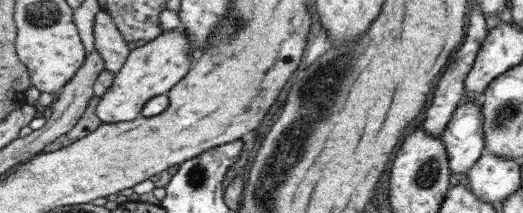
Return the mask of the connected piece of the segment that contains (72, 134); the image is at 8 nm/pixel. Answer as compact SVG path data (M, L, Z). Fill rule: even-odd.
M93 95L88 101L86 109L84 110L82 116L76 121L76 124L50 142L46 146L42 147L42 152L55 151L64 146L70 145L72 142L84 137L85 135L95 130L102 123L101 120L96 117L96 104L98 104L100 97Z

